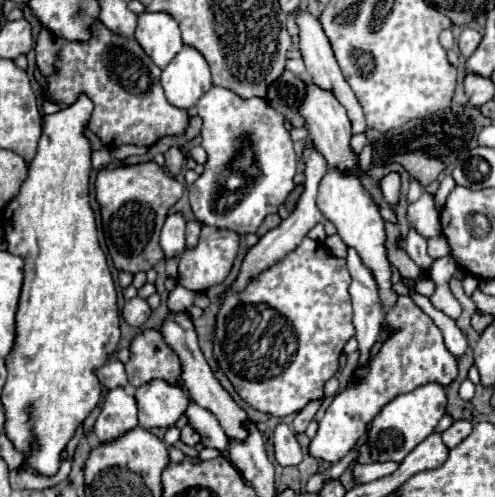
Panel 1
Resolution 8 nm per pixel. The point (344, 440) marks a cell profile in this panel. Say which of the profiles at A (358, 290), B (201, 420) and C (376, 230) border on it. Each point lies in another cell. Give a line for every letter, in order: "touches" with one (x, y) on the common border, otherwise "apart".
A: touches (383, 318)
B: apart
C: touches (393, 304)

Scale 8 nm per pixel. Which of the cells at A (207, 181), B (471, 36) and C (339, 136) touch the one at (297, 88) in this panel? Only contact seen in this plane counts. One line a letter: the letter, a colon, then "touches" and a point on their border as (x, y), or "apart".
A: touches (275, 108)
B: apart
C: touches (300, 105)

